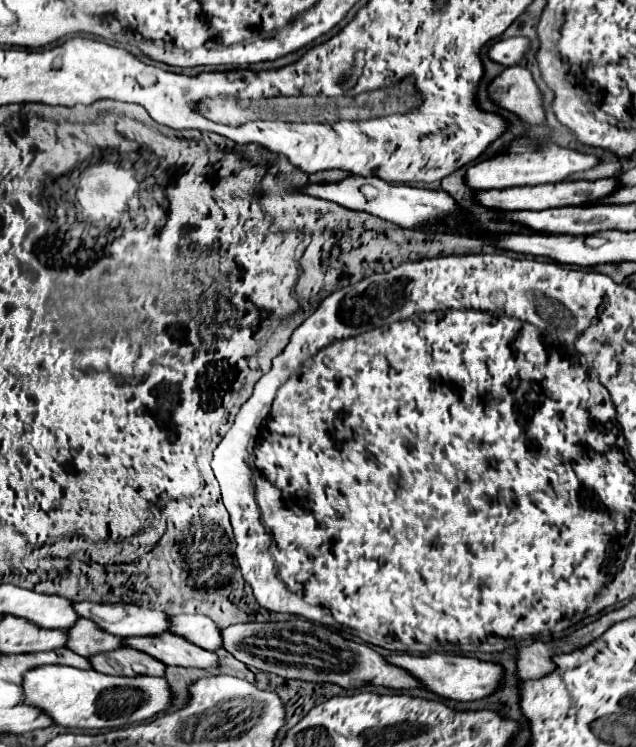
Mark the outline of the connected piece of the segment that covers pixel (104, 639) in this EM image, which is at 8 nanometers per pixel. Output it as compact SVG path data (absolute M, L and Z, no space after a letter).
M86 618L78 620L70 628L68 634L70 634L68 648L82 654L82 656L94 656L100 652L126 648L124 638L116 638L116 634L108 634L106 630L98 630L98 626L94 622L88 622Z

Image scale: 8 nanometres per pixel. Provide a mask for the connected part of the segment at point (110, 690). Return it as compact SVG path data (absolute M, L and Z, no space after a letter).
M40 666L24 674L28 704L40 706L58 726L66 728L124 728L154 718L172 706L174 692L164 676L120 678L72 666Z

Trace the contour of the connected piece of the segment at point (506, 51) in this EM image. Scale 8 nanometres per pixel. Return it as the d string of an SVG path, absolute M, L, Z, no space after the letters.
M518 36L518 38L508 38L508 40L496 42L490 48L488 56L492 60L496 60L498 64L512 66L512 64L518 64L524 58L524 54L528 52L528 48L530 48L530 40L524 38L524 36Z

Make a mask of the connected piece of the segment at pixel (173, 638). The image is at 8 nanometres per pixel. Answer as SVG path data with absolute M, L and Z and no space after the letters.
M160 634L160 636L140 636L126 638L130 648L142 650L168 666L190 666L190 668L218 668L220 658L212 650L200 650L192 646L186 638L178 638L176 634Z

